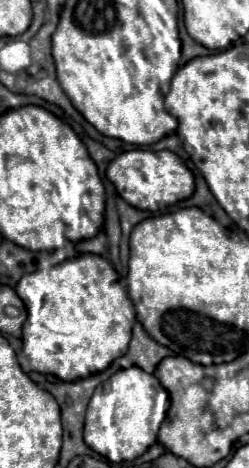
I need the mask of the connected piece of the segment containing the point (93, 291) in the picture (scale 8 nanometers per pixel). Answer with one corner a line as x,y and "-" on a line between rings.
84,253
54,267
26,273
18,281
16,293
28,311
26,323
22,325
22,349
30,361
32,371
54,375
62,381
76,381
104,371
114,359
122,357
128,351
132,325
136,321
134,305
126,293
126,287
120,285
112,263
104,257

